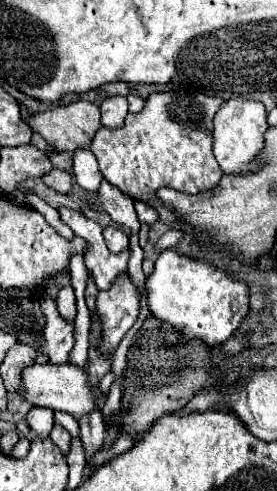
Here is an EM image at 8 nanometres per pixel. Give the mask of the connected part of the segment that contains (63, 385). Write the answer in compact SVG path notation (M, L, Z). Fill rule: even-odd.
M30 365L22 369L22 379L20 379L20 387L22 391L18 393L24 401L32 403L34 407L50 407L54 411L66 411L70 413L74 419L80 419L82 415L90 413L96 403L102 399L106 399L98 387L88 387L86 383L86 369L76 369L74 365Z

